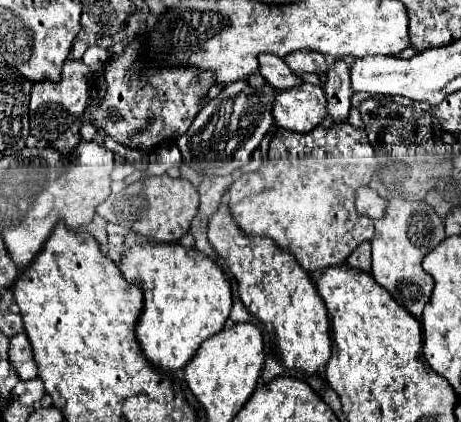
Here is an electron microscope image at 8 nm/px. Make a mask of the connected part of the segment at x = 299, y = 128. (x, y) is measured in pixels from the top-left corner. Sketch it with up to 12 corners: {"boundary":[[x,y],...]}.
{"boundary":[[315,84],[281,90],[277,128],[305,134],[325,118]]}

